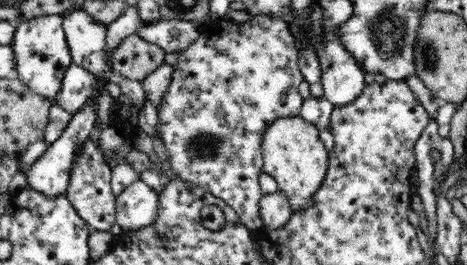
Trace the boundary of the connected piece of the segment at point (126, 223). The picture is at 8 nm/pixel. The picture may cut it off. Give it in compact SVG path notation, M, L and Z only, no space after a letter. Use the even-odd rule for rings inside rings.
M141 179L116 197L116 205L118 230L139 231L157 221L158 195Z

